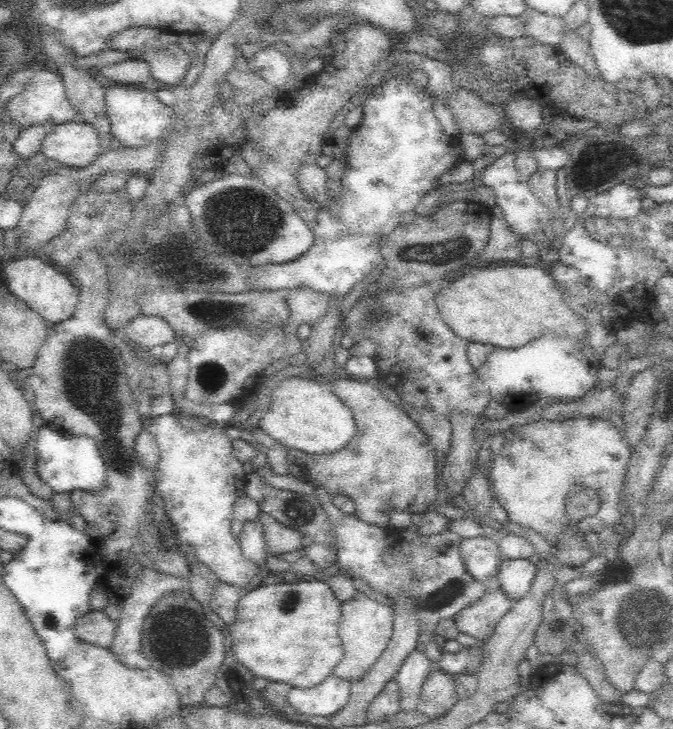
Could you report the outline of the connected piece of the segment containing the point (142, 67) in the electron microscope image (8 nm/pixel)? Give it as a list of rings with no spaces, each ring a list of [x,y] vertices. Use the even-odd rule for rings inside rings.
[[[122,60],[118,64],[110,64],[100,70],[102,76],[118,82],[118,86],[140,86],[140,88],[152,80],[150,72],[152,70],[144,60]]]

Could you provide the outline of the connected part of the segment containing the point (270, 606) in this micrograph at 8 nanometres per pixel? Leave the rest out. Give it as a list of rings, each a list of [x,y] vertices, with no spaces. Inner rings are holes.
[[[290,582],[290,584],[266,584],[252,588],[236,604],[236,620],[226,626],[226,636],[232,636],[234,658],[244,664],[256,678],[266,678],[296,688],[310,688],[322,684],[326,676],[334,674],[334,668],[344,656],[342,638],[338,636],[340,626],[340,604],[324,582]]]

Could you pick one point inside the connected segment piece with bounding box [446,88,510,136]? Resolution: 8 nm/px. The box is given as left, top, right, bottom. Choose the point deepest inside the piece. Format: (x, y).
(473, 116)

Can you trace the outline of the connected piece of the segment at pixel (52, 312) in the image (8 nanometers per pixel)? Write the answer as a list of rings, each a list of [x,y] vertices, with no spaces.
[[[22,254],[22,256],[14,256],[14,258],[6,260],[4,274],[6,274],[6,282],[8,282],[6,290],[10,290],[26,306],[36,310],[36,314],[42,316],[42,320],[48,322],[48,326],[62,324],[64,320],[70,320],[74,316],[76,304],[80,298],[78,286],[74,286],[70,276],[66,272],[62,272],[60,268],[56,268],[52,262],[48,262],[48,260],[44,262],[40,258],[40,254]]]

